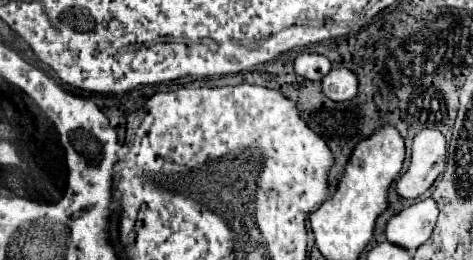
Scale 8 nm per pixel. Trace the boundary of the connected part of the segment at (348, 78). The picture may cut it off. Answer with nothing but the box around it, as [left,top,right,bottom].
[322,68,358,102]

